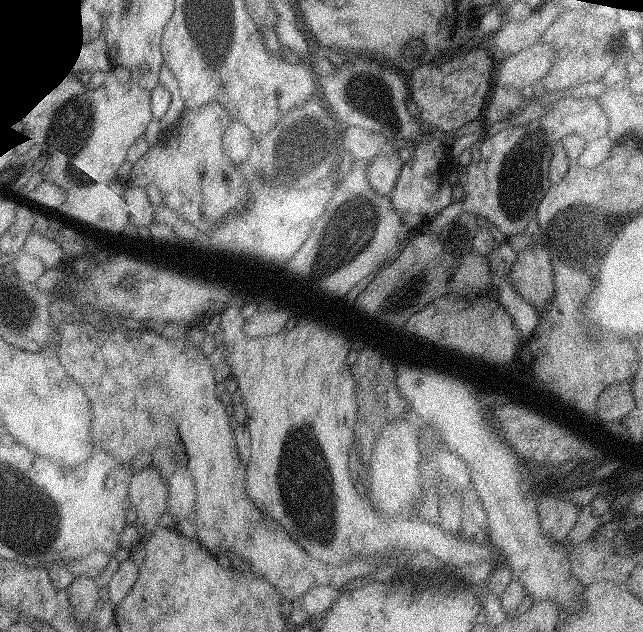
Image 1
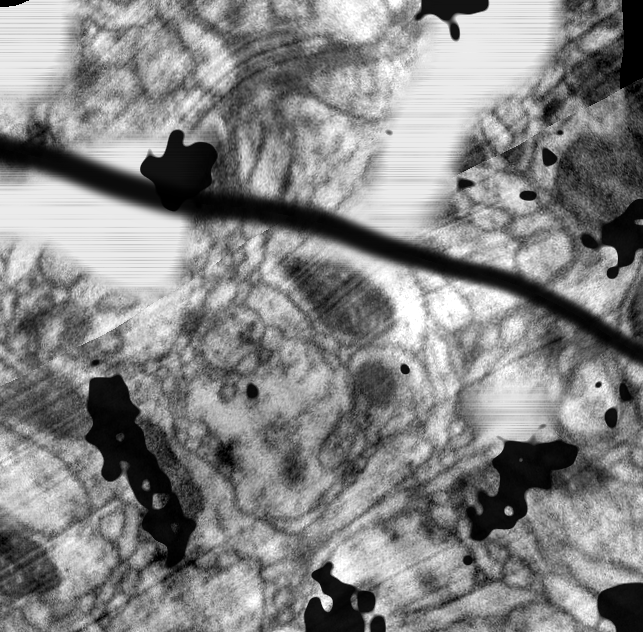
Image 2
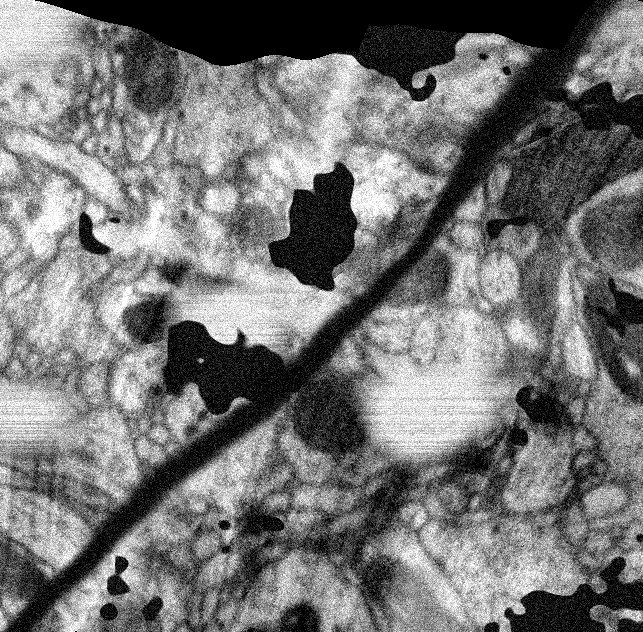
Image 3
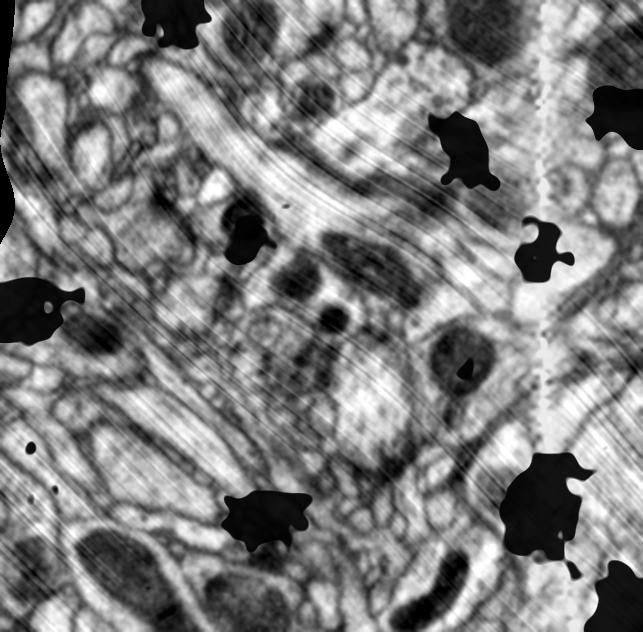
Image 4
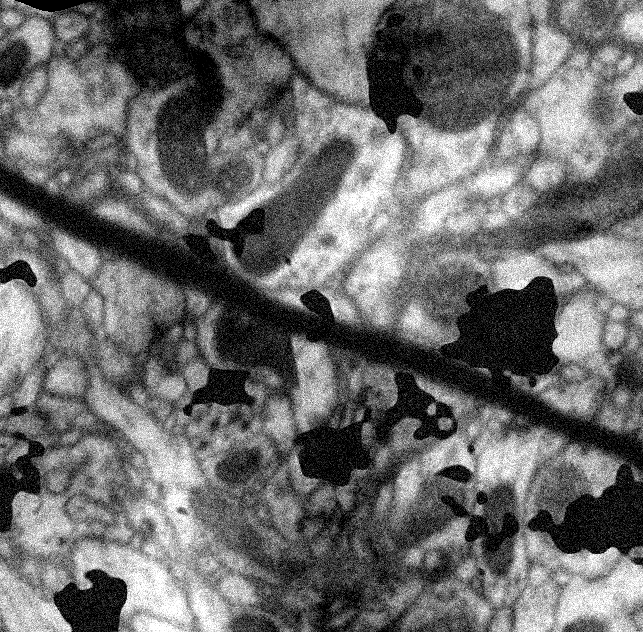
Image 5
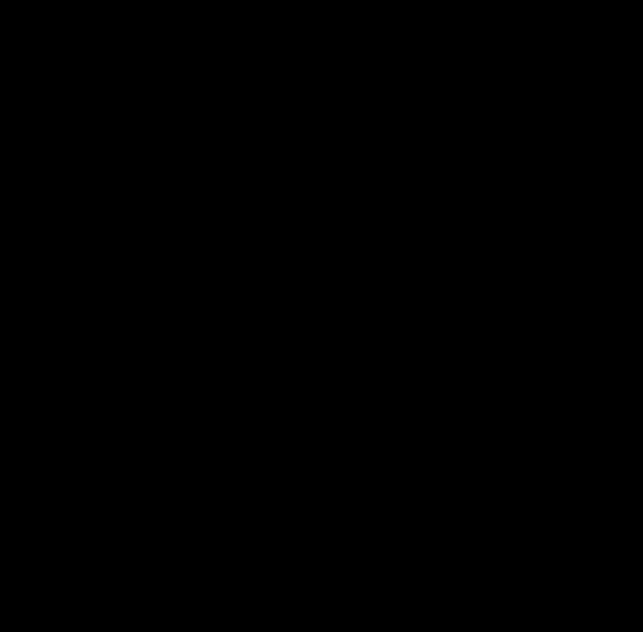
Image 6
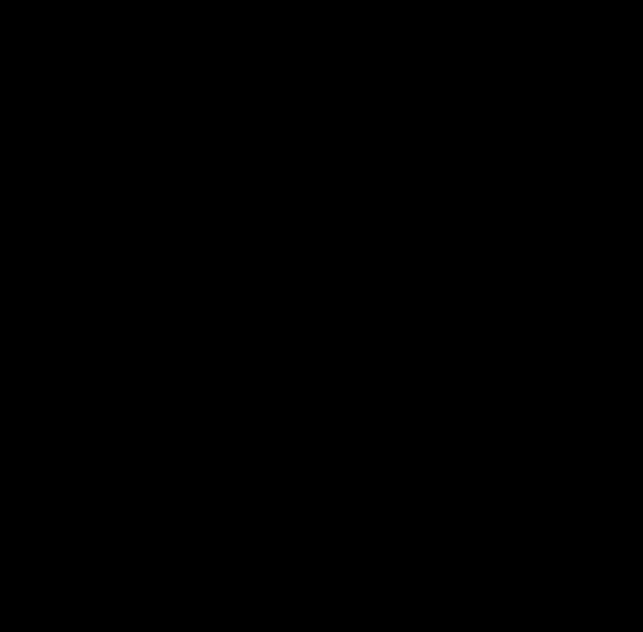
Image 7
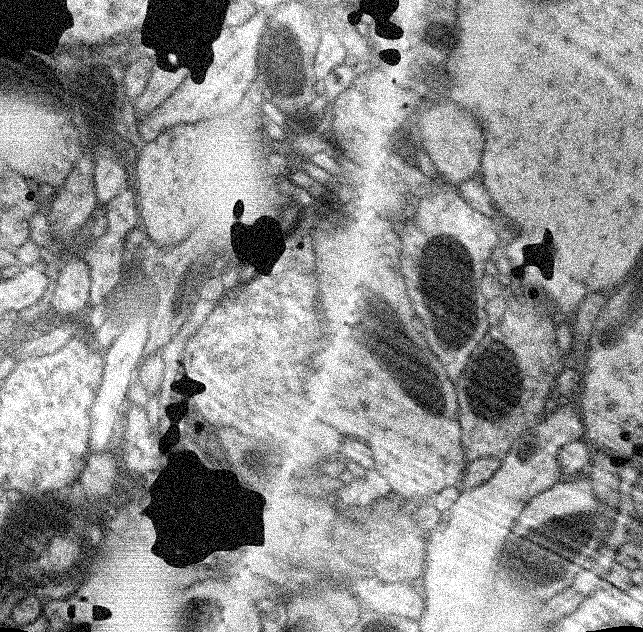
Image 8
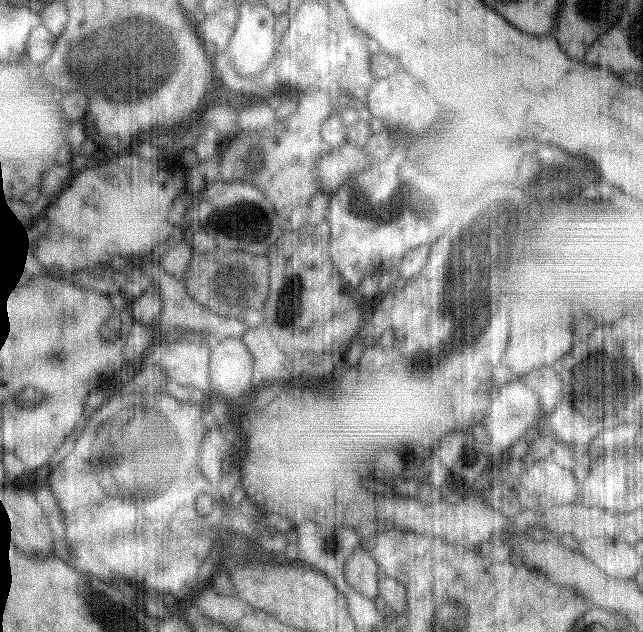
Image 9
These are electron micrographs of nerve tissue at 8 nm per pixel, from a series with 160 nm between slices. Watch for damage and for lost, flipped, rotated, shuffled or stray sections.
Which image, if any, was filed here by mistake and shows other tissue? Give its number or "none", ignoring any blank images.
8

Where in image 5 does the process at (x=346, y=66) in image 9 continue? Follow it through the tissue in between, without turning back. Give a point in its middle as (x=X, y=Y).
(x=194, y=141)

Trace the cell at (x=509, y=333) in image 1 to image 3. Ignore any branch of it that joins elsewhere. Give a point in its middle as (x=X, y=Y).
(x=457, y=350)

